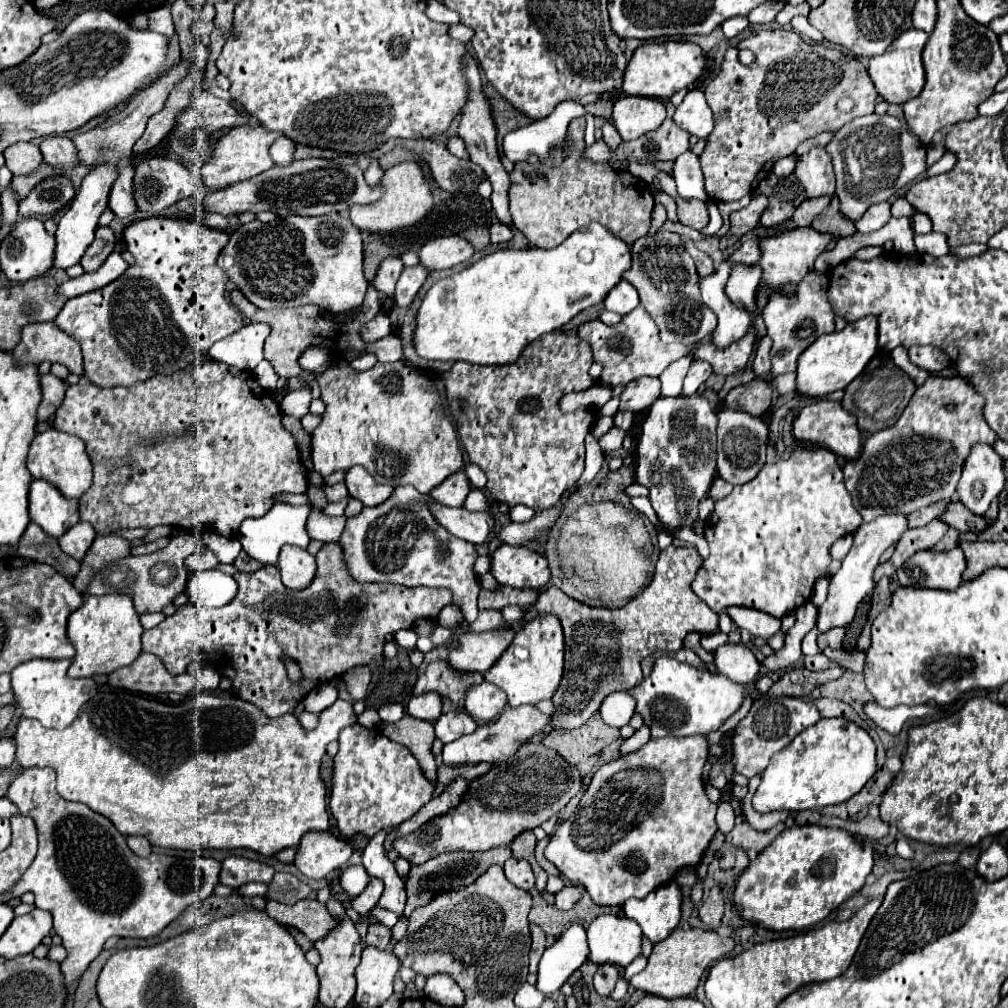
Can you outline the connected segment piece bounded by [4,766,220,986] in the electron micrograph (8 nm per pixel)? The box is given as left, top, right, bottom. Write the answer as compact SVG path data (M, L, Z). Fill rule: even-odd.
M20 768L10 786L8 794L10 800L18 806L18 810L30 818L34 818L38 828L38 854L24 876L16 882L16 886L6 894L6 900L20 898L24 892L32 892L36 896L36 908L48 910L54 916L54 932L62 938L62 946L66 948L68 956L60 962L60 970L64 974L64 984L74 984L88 964L102 952L104 942L112 936L122 938L152 938L158 936L172 920L176 920L188 906L208 898L218 880L220 862L214 858L174 858L166 854L150 854L146 860L138 860L130 848L126 846L126 838L114 828L114 824L88 808L80 802L68 802L58 796L56 792L56 774L52 768Z

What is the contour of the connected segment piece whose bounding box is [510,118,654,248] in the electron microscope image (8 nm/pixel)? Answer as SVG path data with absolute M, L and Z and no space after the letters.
M578 118L568 128L570 144L566 148L566 154L570 154L558 168L546 168L538 162L524 162L516 164L514 172L510 174L510 214L514 226L530 240L532 246L538 248L554 248L562 244L574 230L598 222L604 228L608 228L614 236L620 236L628 246L632 246L638 238L646 236L650 230L650 216L654 208L654 198L648 188L648 184L636 176L632 176L628 170L614 170L608 164L596 164L582 160L580 154L584 150L582 138L584 138L584 120Z

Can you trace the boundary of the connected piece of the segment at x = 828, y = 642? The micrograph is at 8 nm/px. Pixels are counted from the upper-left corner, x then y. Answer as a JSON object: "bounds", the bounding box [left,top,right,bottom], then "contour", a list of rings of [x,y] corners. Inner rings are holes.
{"bounds":[818,628,844,648],"contour":[[[832,628],[830,632],[824,632],[818,636],[818,648],[840,648],[844,638],[844,628]]]}

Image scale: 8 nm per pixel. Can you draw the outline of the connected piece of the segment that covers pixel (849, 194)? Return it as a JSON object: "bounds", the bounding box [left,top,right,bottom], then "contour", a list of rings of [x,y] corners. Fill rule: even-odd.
{"bounds":[824,114,926,222],"contour":[[[870,114],[852,120],[840,128],[824,148],[830,152],[836,174],[840,214],[852,222],[860,220],[870,206],[894,200],[900,190],[926,172],[926,148],[890,114]]]}

